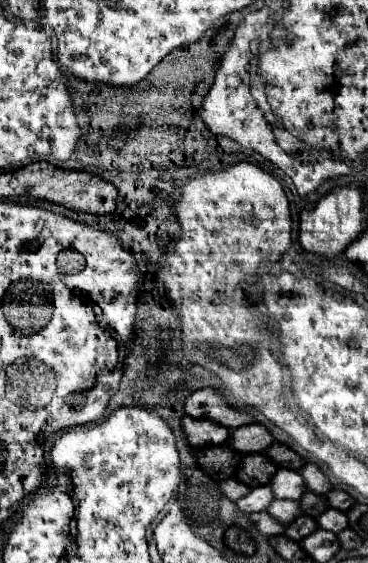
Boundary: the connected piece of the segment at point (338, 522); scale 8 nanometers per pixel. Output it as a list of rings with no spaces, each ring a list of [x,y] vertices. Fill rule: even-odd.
[[[328,509],[326,513],[322,513],[322,515],[320,515],[318,525],[320,525],[322,529],[326,529],[326,531],[340,533],[340,531],[344,531],[344,529],[348,527],[348,517],[346,517],[346,513],[342,513],[342,511]]]

